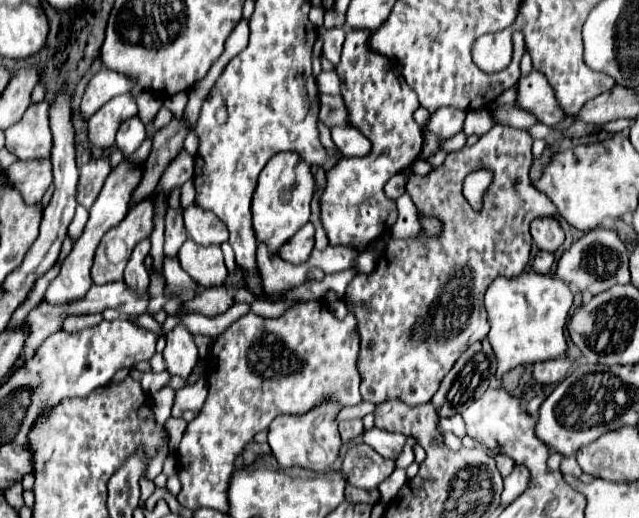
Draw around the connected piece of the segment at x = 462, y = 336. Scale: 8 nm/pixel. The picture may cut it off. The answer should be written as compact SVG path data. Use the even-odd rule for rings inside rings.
M495 125L473 147L465 145L449 153L445 163L429 175L419 177L407 171L407 193L423 217L435 217L441 223L441 233L427 235L421 229L419 237L391 237L377 267L369 275L355 275L347 285L347 311L357 317L361 339L357 371L361 375L363 401L383 403L397 399L409 407L429 403L461 353L487 337L489 323L483 307L487 287L499 275L515 277L523 273L533 245L529 223L537 217L559 215L553 201L529 181L529 167L533 163L531 145L533 139L527 129ZM481 169L491 171L493 181L483 195L481 211L475 211L463 195L463 181L469 173ZM463 267L471 269L469 291L473 297L473 313L465 329L451 337L435 337L431 333L427 339L421 339L417 327L431 323L443 285Z

